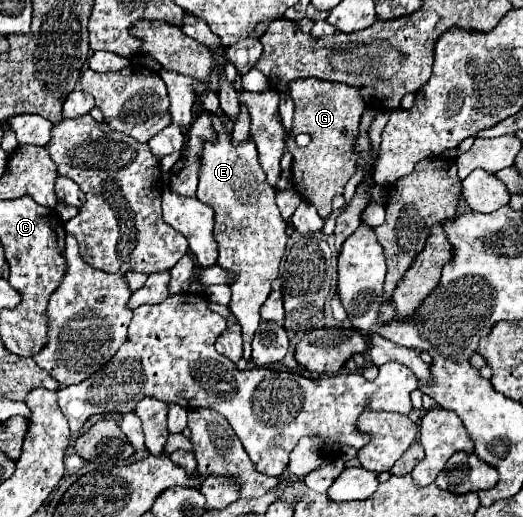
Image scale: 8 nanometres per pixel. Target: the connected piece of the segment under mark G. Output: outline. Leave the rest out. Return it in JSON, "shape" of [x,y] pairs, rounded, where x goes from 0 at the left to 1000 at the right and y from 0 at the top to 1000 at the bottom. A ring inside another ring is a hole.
{"shape":[[[604,149],[558,157],[554,184],[562,191],[562,234],[547,280],[562,304],[558,354],[562,366],[570,366],[570,373],[604,400],[608,416],[623,424],[635,408],[631,400],[635,381],[654,377],[665,346],[677,338],[681,304],[677,304],[673,273],[677,273],[677,257],[685,253],[685,238],[700,203],[685,172],[662,161],[616,157]],[[570,257],[589,257],[597,273],[585,284],[570,284],[562,273]]]}

